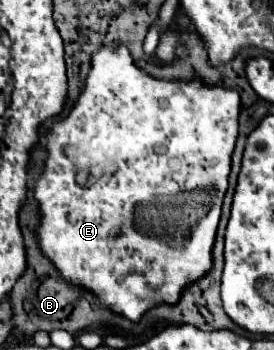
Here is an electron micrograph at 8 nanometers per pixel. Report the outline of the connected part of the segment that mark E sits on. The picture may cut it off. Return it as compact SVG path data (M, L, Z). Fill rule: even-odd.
M122 42L94 50L88 78L70 114L46 132L46 160L32 190L38 202L38 246L60 272L60 278L72 286L94 292L100 296L96 298L100 306L130 322L140 322L150 308L160 304L176 304L190 284L204 278L212 270L212 248L222 214L222 200L228 190L230 156L238 138L240 106L238 90L208 86L196 76L188 82L152 78L134 62L128 46ZM74 138L84 140L86 148L124 152L122 165L114 167L115 174L110 176L76 174L72 164L66 162Z

